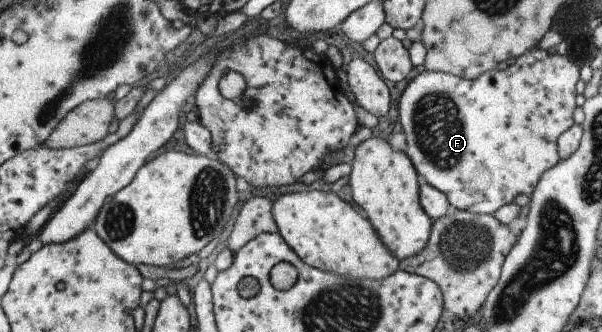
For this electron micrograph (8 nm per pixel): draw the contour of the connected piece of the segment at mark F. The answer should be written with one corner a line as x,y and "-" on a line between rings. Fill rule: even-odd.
538,46
529,51
524,51
516,57
514,64
506,66
504,70
492,69
483,72
472,80
454,76
450,73
424,70
407,83
400,98
398,98
398,122
406,140
405,154
413,164
418,176
422,176
427,185
433,186
436,190
442,192
454,208
472,214
493,214
501,206
512,203
516,196
520,196
520,194
529,196
542,172
552,168
554,164
560,161
556,152
556,139
574,124
572,111
575,107
574,84
579,79
578,70
579,68
570,62
566,55
558,55
556,52
555,54
549,54

